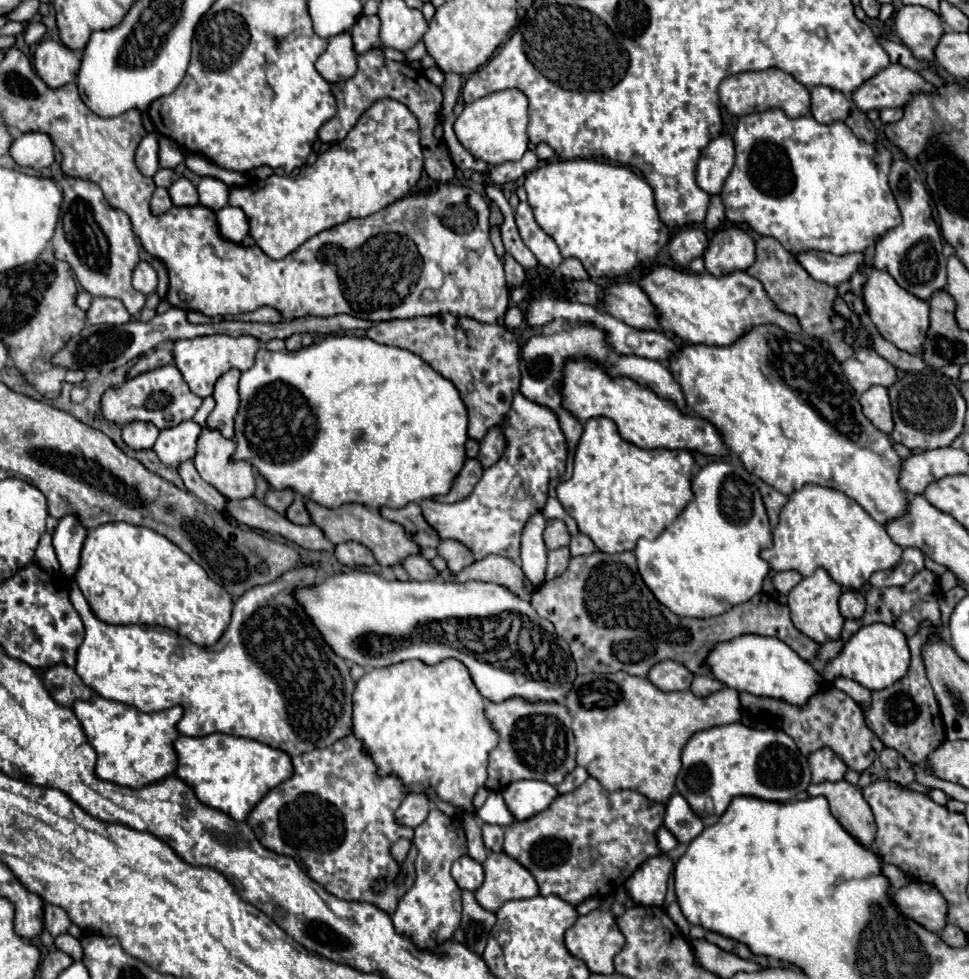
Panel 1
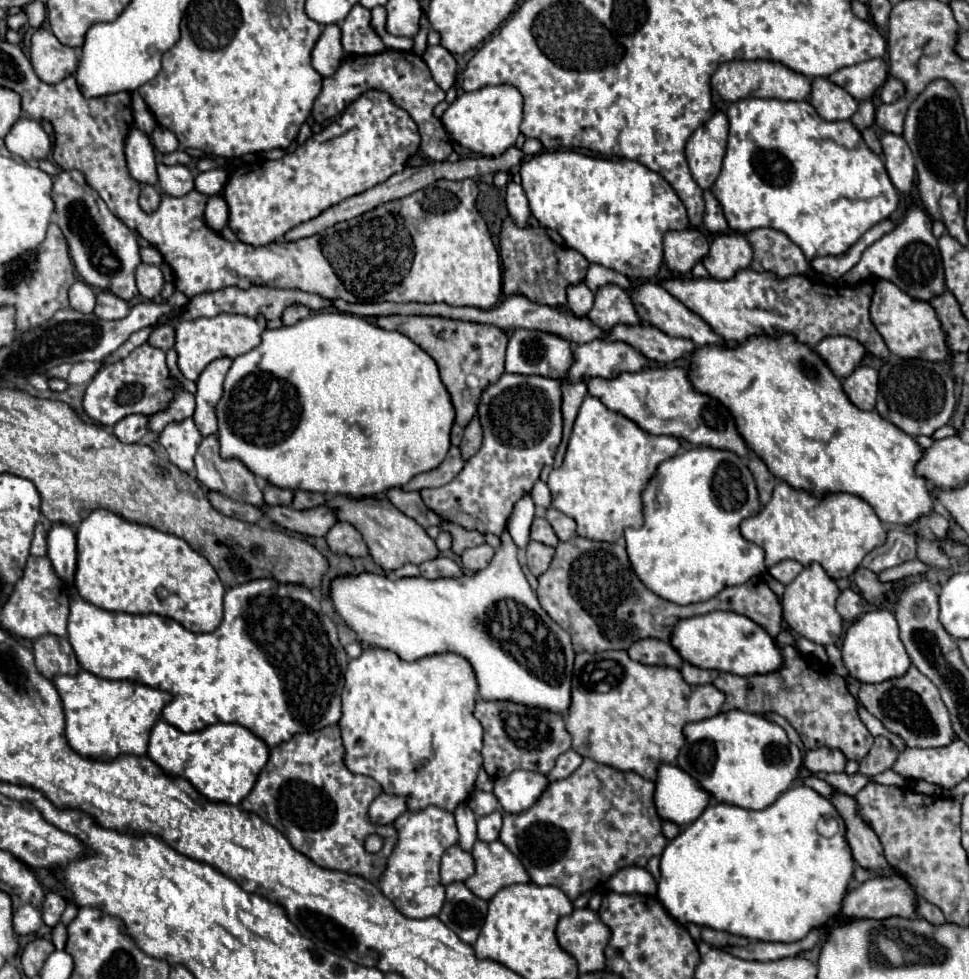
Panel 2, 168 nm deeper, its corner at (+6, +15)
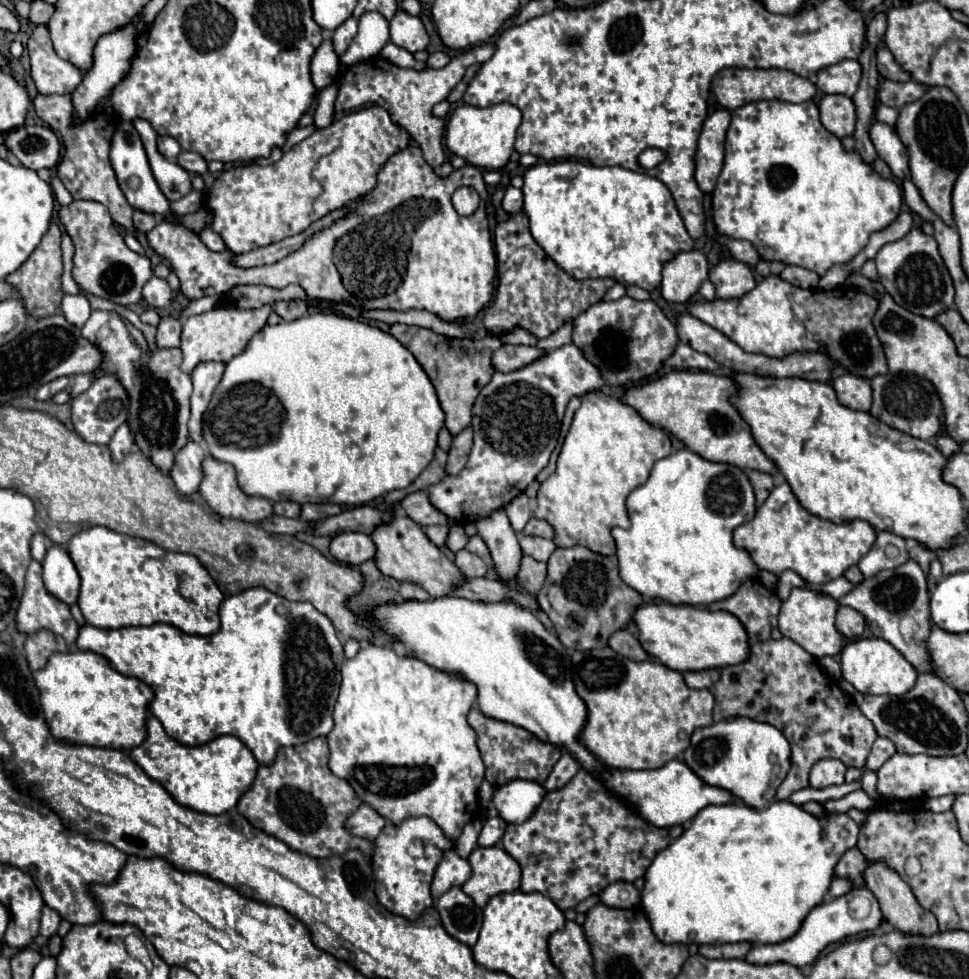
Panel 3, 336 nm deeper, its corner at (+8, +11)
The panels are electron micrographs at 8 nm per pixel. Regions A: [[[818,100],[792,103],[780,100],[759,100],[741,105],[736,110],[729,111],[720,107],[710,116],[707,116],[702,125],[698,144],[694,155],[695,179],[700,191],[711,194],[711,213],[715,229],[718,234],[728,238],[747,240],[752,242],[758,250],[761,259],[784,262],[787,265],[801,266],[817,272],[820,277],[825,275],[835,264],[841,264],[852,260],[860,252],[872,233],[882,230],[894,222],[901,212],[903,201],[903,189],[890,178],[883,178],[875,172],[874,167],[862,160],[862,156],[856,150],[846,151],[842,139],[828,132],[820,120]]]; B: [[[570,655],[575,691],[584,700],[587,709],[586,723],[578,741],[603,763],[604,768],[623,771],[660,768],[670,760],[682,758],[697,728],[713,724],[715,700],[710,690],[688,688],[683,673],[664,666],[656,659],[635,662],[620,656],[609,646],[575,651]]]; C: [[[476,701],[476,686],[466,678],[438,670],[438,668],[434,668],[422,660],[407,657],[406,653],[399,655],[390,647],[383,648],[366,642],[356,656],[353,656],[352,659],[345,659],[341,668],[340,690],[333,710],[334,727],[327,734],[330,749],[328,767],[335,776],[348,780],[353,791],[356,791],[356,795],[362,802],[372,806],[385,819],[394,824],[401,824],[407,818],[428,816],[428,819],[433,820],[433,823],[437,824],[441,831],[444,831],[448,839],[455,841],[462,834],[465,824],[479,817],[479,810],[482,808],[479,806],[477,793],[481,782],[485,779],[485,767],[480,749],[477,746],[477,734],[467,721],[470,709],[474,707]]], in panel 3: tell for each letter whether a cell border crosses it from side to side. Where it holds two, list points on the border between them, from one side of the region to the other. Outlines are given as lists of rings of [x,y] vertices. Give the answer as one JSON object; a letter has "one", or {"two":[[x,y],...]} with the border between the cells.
{"A":{"two":[[731,111],[724,140],[723,161],[711,193]]},"B":"one","C":"one"}

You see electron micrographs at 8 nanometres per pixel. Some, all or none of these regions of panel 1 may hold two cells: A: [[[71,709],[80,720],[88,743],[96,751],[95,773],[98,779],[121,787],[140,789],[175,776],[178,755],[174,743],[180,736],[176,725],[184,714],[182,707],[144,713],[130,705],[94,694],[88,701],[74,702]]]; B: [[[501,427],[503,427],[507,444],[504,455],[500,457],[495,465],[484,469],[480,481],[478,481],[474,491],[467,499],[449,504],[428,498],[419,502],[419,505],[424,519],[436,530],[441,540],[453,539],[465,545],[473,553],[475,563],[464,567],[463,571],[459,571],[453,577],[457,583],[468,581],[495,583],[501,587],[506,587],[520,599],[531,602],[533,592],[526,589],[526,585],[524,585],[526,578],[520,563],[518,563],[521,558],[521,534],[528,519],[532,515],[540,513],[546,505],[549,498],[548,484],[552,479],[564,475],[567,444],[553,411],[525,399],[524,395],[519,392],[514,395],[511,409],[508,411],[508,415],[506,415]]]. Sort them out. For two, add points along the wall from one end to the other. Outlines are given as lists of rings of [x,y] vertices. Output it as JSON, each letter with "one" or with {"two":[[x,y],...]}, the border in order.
{"A":"one","B":{"two":[[475,561],[487,554],[499,554],[517,562]]}}

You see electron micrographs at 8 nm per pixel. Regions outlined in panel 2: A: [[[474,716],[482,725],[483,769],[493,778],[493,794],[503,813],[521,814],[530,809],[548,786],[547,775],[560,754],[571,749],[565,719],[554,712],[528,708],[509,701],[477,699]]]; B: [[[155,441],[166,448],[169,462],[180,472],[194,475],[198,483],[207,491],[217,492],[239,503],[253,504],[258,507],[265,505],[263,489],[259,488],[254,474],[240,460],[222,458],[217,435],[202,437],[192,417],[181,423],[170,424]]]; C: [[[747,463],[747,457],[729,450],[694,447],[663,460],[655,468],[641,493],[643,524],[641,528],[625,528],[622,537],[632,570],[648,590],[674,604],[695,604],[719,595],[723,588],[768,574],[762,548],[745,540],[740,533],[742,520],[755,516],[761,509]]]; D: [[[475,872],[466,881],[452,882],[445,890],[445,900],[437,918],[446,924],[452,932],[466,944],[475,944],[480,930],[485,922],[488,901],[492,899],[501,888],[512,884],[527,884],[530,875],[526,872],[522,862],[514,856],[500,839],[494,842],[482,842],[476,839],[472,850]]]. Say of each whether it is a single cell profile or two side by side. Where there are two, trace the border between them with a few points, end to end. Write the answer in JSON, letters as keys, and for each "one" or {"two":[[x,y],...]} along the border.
{"A":{"two":[[546,775],[538,771],[517,769],[494,780]]},"B":{"two":[[203,437],[196,448],[193,458],[194,474]]},"C":"one","D":{"two":[[465,881],[465,885],[475,895],[487,901]]}}

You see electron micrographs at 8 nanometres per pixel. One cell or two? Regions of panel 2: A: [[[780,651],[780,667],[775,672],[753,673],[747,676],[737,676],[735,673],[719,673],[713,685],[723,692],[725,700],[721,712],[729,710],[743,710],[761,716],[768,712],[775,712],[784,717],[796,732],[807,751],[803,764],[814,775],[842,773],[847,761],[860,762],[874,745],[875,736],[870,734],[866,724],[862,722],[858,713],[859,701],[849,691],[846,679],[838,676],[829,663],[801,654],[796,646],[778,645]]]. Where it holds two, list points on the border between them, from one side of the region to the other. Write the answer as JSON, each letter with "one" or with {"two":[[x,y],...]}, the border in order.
{"A":{"two":[[807,751],[823,746],[835,748],[847,760]]}}

